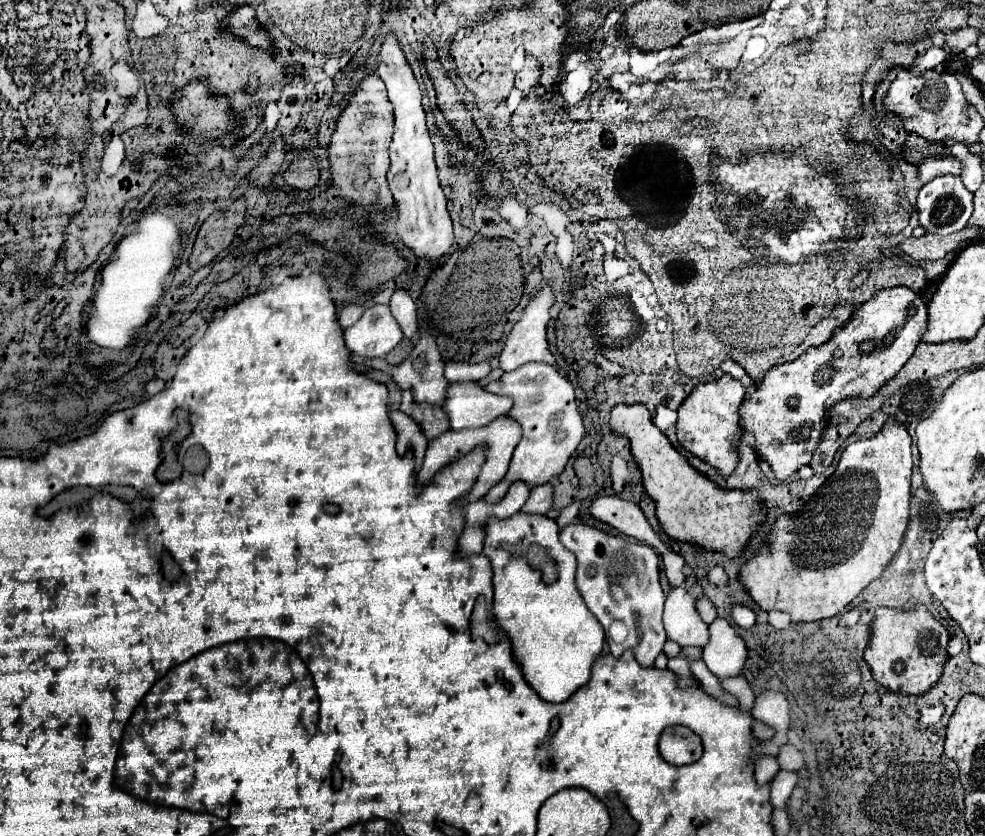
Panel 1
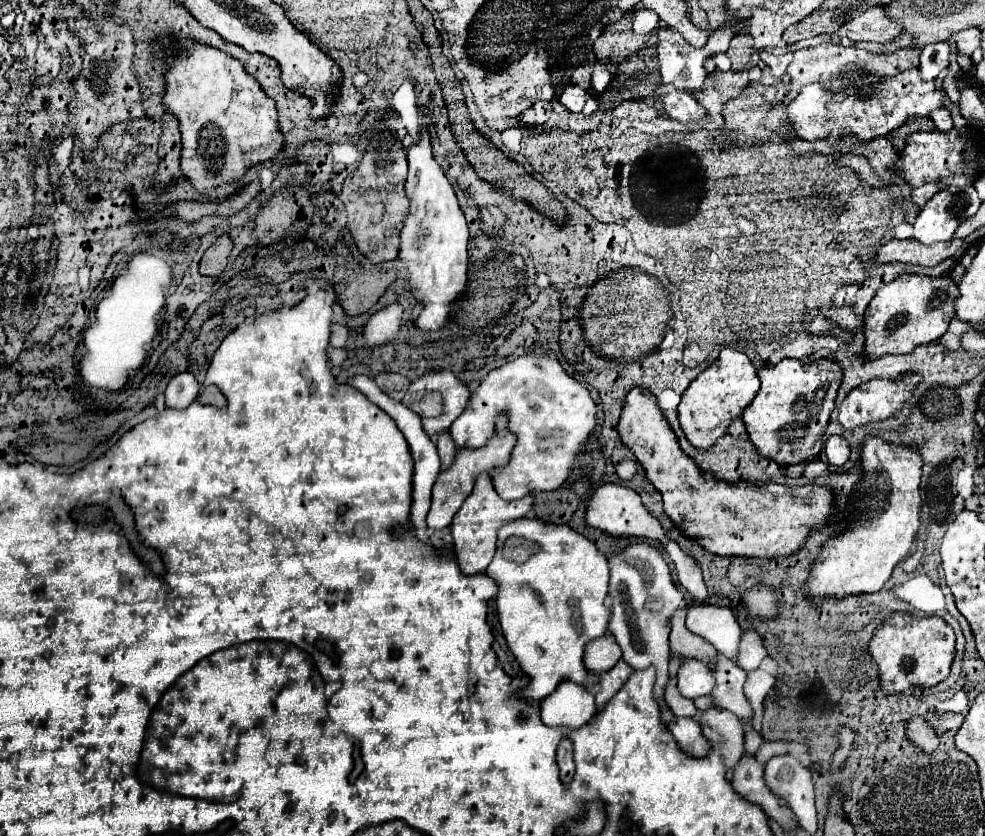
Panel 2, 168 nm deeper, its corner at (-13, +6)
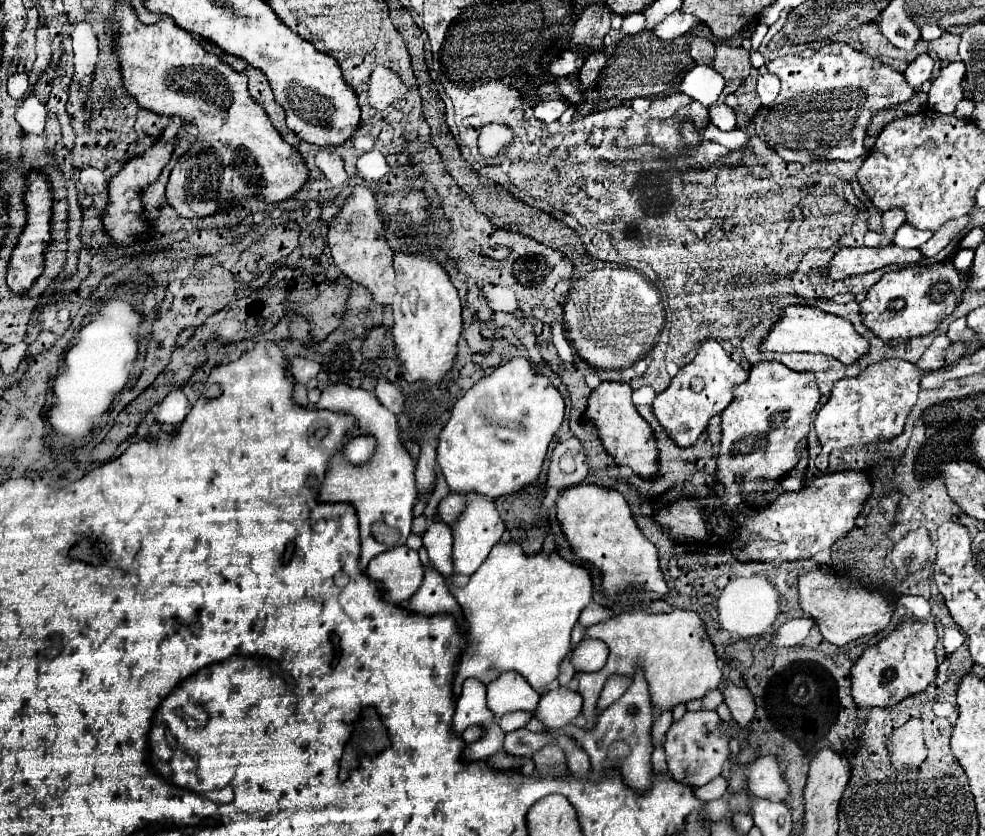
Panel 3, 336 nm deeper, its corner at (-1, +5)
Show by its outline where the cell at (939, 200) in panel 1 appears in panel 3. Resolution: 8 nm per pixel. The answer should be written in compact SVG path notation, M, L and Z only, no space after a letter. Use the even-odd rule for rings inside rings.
M903 224L899 230L897 230L897 234L895 234L895 238L893 238L893 244L897 244L899 248L919 248L925 240L929 240L933 234L931 232L927 232L927 230L917 230L917 228L913 228L913 226L909 226L909 224Z

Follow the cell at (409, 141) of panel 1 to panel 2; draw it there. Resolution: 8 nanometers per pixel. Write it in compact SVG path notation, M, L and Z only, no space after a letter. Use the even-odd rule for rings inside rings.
M427 129L421 131L421 139L417 143L407 147L407 161L409 175L405 181L405 193L411 207L401 229L399 257L407 265L407 279L415 297L425 305L423 313L415 321L417 327L423 331L437 331L447 323L451 303L465 289L469 227L451 183L433 157L433 145Z

